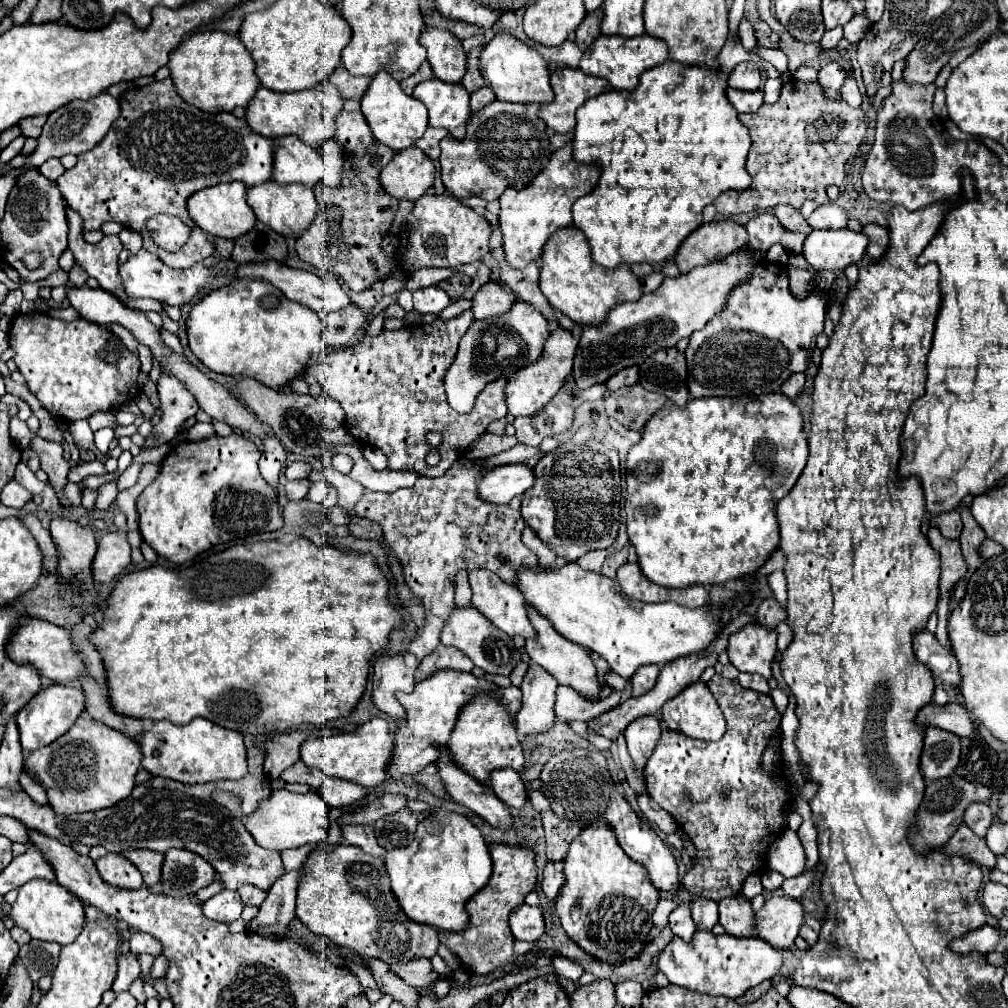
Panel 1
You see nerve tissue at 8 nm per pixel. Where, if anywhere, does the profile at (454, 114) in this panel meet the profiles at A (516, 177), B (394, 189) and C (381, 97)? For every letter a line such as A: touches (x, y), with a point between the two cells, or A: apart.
A: touches (465, 131)
B: apart
C: touches (424, 105)

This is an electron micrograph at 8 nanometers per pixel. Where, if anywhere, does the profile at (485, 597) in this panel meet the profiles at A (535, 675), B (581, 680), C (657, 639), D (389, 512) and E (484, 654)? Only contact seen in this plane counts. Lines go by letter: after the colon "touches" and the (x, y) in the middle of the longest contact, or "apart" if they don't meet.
A: apart
B: touches (532, 625)
C: touches (521, 594)
D: touches (494, 573)
E: touches (492, 622)

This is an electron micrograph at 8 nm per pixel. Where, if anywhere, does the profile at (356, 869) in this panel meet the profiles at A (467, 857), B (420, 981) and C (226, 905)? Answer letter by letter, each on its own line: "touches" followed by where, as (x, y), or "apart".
A: touches (399, 903)
B: touches (409, 961)
C: apart

